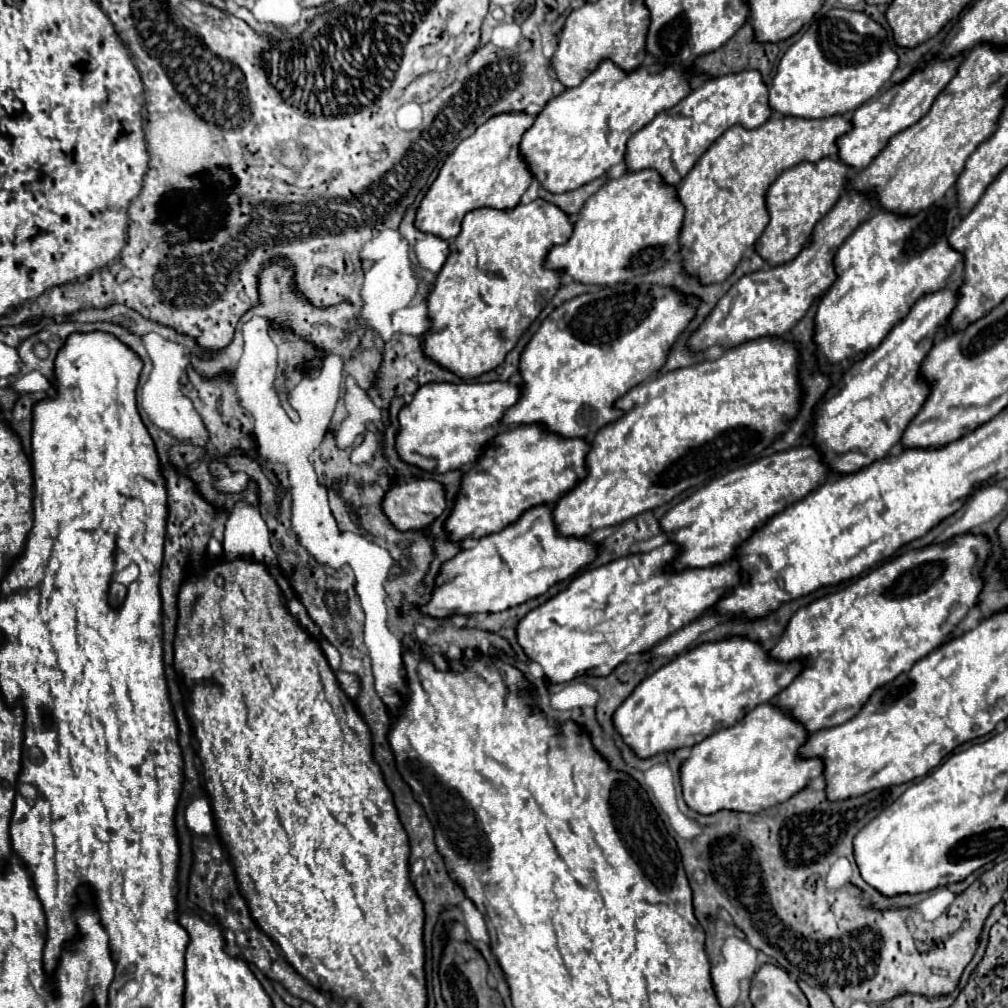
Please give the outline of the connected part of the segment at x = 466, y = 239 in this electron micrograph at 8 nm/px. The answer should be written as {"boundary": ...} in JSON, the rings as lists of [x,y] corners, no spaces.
{"boundary":[[[543,199],[505,211],[467,213],[461,233],[449,241],[449,257],[427,295],[431,327],[421,335],[425,357],[461,379],[475,379],[503,363],[523,331],[557,293],[561,273],[549,271],[543,261],[551,247],[571,237],[571,231],[569,217]]]}

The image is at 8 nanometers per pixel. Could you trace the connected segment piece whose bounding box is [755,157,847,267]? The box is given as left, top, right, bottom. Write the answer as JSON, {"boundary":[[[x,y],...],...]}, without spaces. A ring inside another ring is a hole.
{"boundary":[[[821,159],[817,163],[799,163],[783,171],[765,193],[765,207],[769,213],[769,225],[755,243],[757,255],[761,255],[769,265],[783,265],[795,259],[799,247],[807,243],[815,223],[827,215],[827,211],[837,203],[845,191],[847,165],[839,159]]]}

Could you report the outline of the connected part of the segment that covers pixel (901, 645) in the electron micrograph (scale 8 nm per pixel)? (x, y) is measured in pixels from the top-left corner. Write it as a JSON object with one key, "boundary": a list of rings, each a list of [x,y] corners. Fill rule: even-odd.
{"boundary":[[[957,535],[947,543],[929,545],[919,551],[907,551],[893,561],[887,561],[871,573],[859,577],[845,589],[813,601],[809,607],[799,609],[787,623],[783,637],[769,651],[775,661],[791,663],[797,659],[803,671],[775,697],[775,707],[799,721],[807,733],[837,727],[867,703],[871,691],[883,687],[903,671],[909,671],[915,661],[927,657],[937,649],[955,625],[977,603],[981,589],[981,573],[975,573],[975,563],[983,565],[989,557],[989,543],[983,535]]]}

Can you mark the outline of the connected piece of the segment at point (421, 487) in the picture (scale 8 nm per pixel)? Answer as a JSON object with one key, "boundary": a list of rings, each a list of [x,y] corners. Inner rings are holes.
{"boundary":[[[431,479],[397,483],[387,489],[381,509],[397,531],[421,529],[443,513],[445,491]]]}

